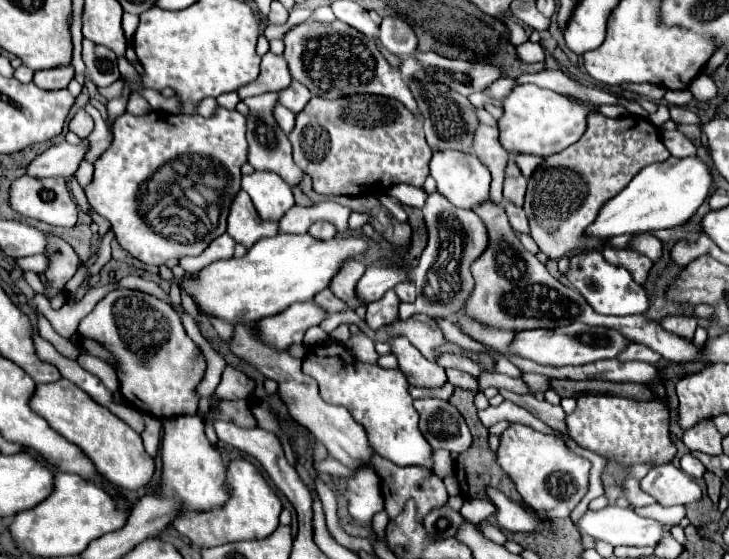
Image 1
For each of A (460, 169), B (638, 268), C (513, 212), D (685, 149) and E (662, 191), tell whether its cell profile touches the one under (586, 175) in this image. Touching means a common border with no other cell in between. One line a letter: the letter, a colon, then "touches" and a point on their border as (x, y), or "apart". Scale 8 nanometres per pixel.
A: apart
B: touches (617, 247)
C: touches (527, 220)
D: touches (664, 143)
E: touches (613, 197)

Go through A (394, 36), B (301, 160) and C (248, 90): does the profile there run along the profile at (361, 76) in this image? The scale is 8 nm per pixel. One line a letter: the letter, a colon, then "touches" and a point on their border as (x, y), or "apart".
A: touches (380, 47)
B: touches (361, 93)
C: touches (289, 72)

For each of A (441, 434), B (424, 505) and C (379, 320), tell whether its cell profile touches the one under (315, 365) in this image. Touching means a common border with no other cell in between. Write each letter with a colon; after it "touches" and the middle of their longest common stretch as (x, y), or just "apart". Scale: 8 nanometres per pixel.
A: touches (418, 425)
B: touches (401, 465)
C: apart

